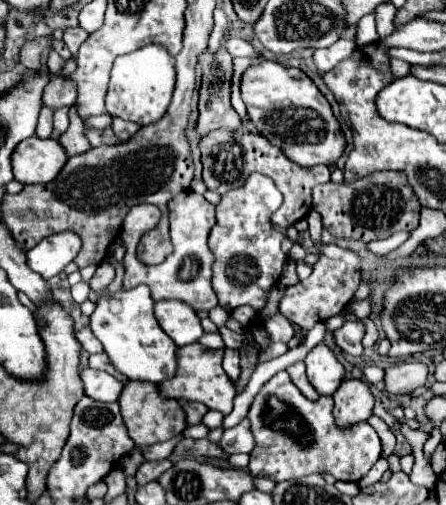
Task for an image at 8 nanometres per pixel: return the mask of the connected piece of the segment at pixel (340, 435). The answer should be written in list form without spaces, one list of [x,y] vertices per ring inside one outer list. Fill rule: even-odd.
[[[278,371],[272,379],[268,379],[258,395],[254,397],[250,411],[248,411],[248,421],[250,421],[250,429],[256,441],[256,447],[250,451],[250,463],[248,463],[248,471],[254,477],[270,477],[276,483],[280,481],[288,481],[294,477],[304,477],[304,475],[312,475],[312,473],[328,473],[338,481],[360,481],[370,469],[372,465],[380,459],[380,439],[376,435],[376,431],[368,425],[368,423],[360,423],[354,425],[352,429],[338,429],[334,425],[334,415],[332,415],[332,397],[320,397],[318,401],[310,401],[306,397],[302,397],[302,393],[298,393],[296,385],[290,381],[286,371]]]

